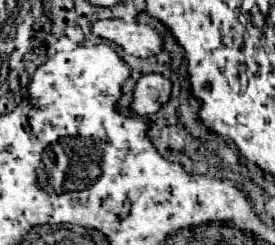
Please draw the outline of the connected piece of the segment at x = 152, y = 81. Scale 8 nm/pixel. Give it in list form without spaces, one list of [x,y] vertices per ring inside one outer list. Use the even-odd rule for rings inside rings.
[[[142,75],[132,91],[130,109],[136,115],[156,113],[170,97],[170,79],[164,75]]]

